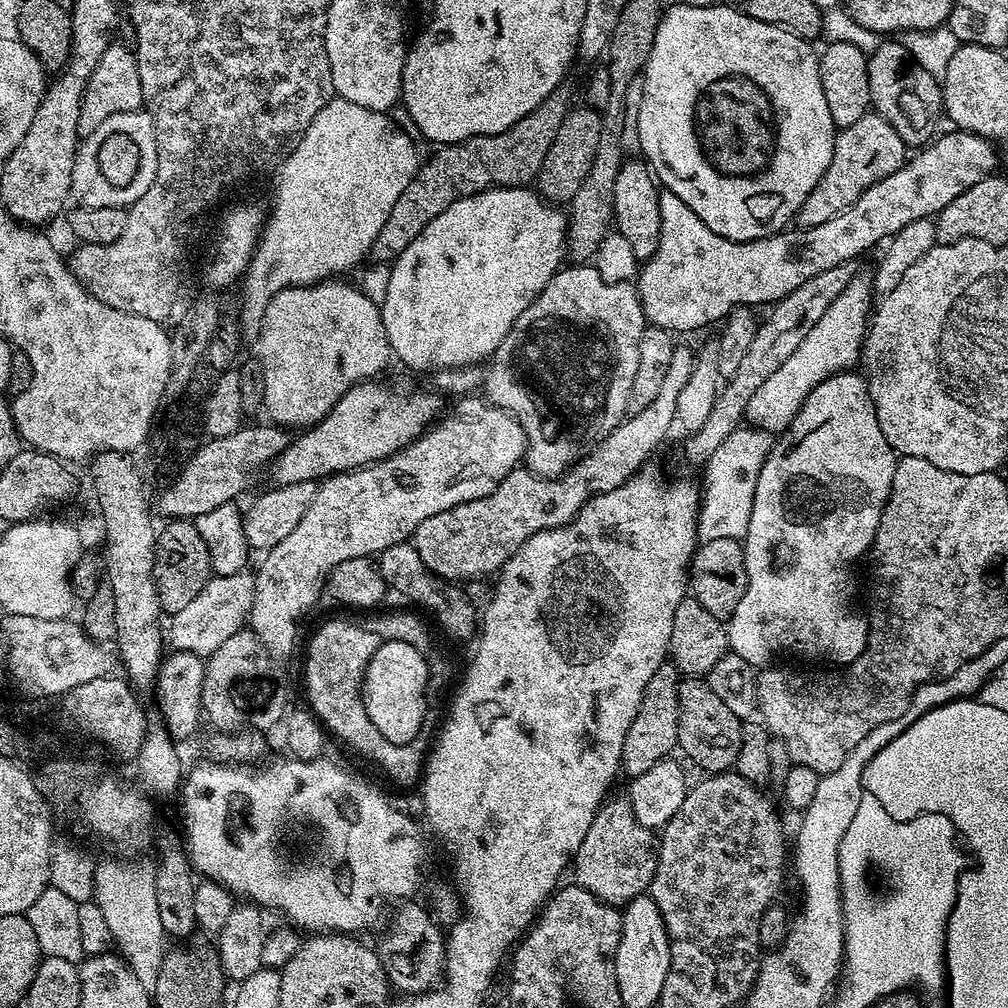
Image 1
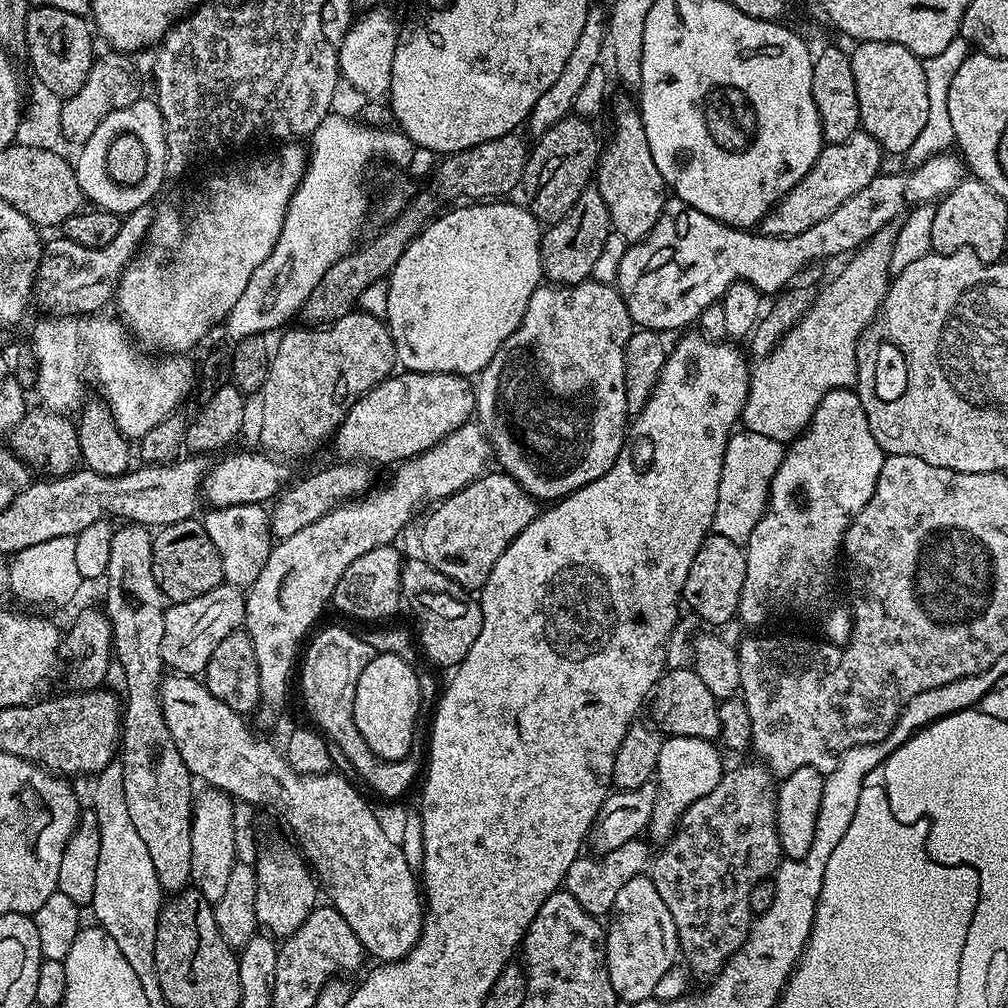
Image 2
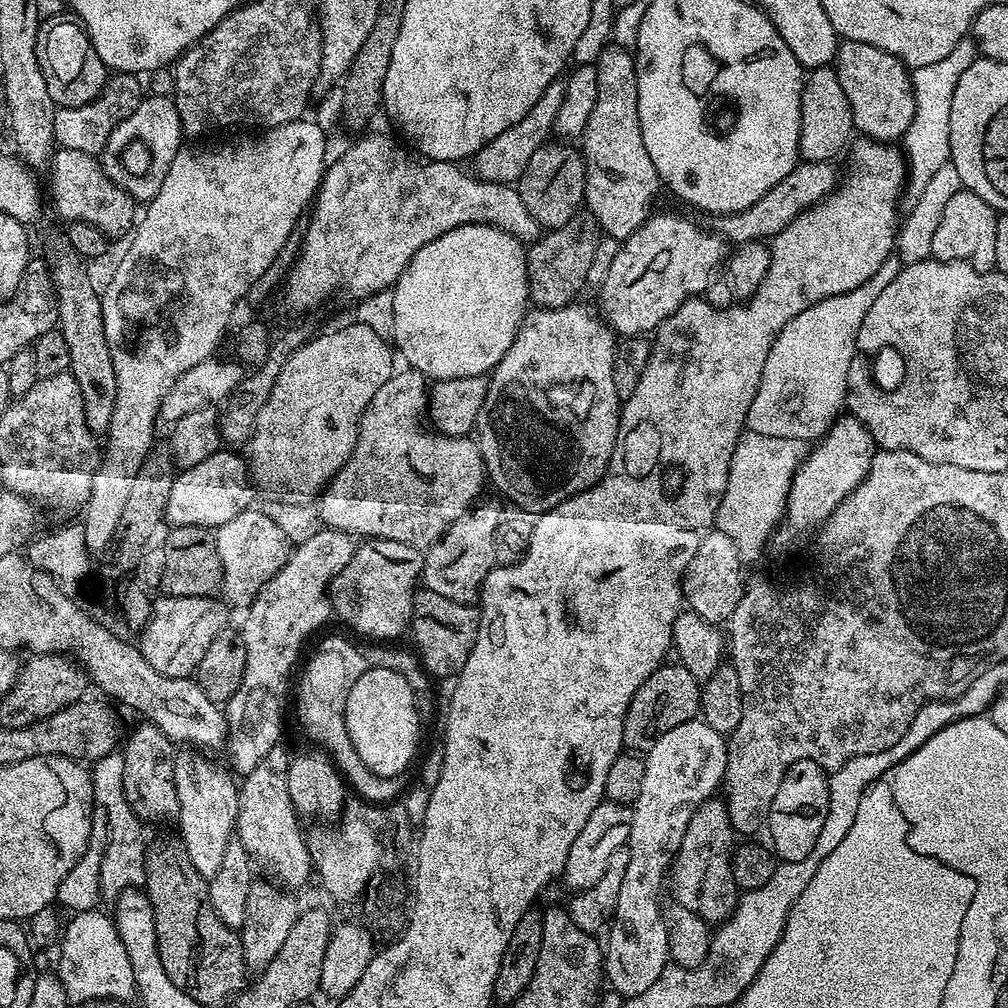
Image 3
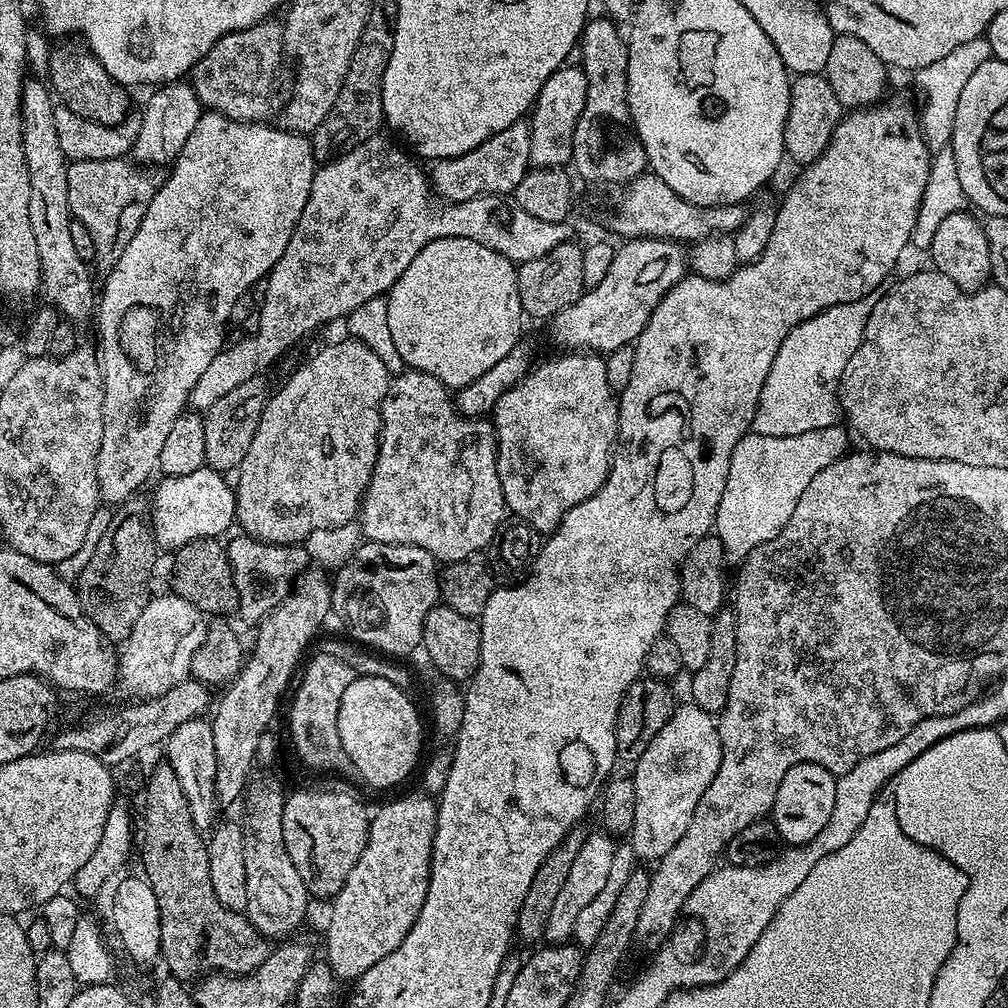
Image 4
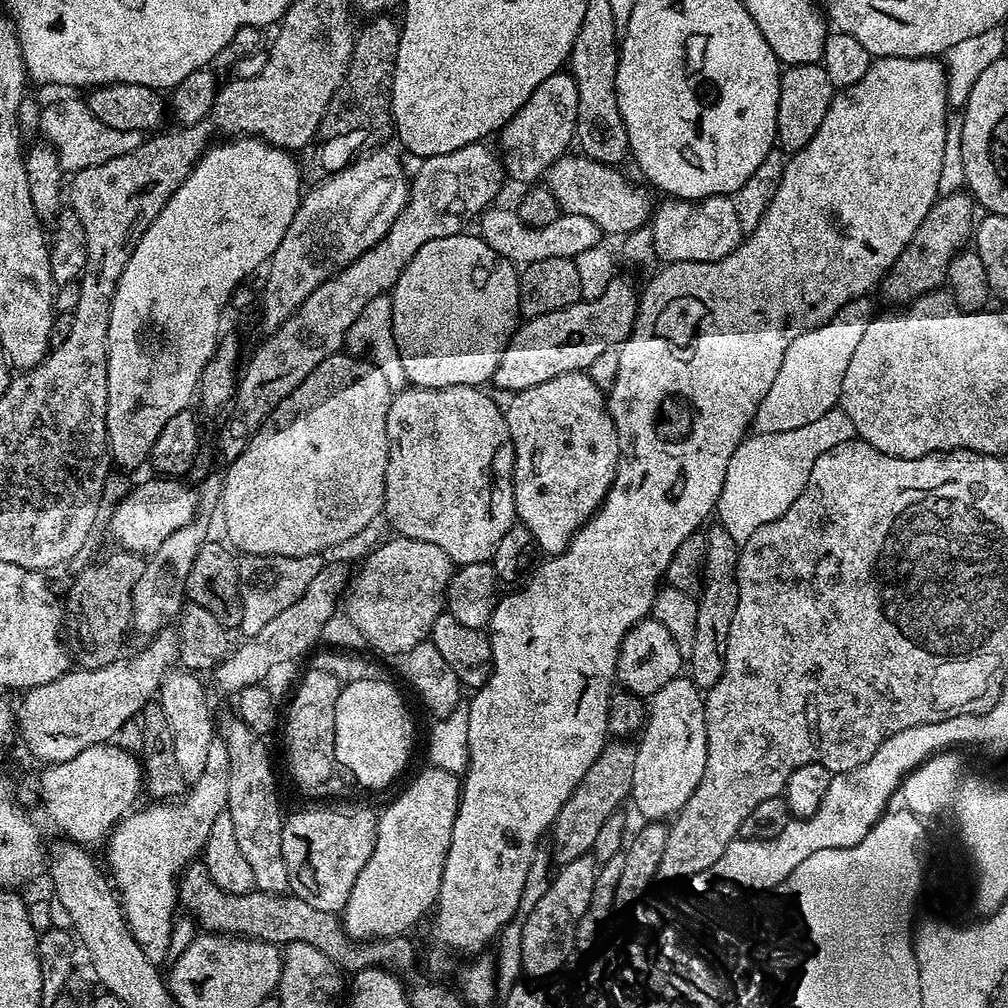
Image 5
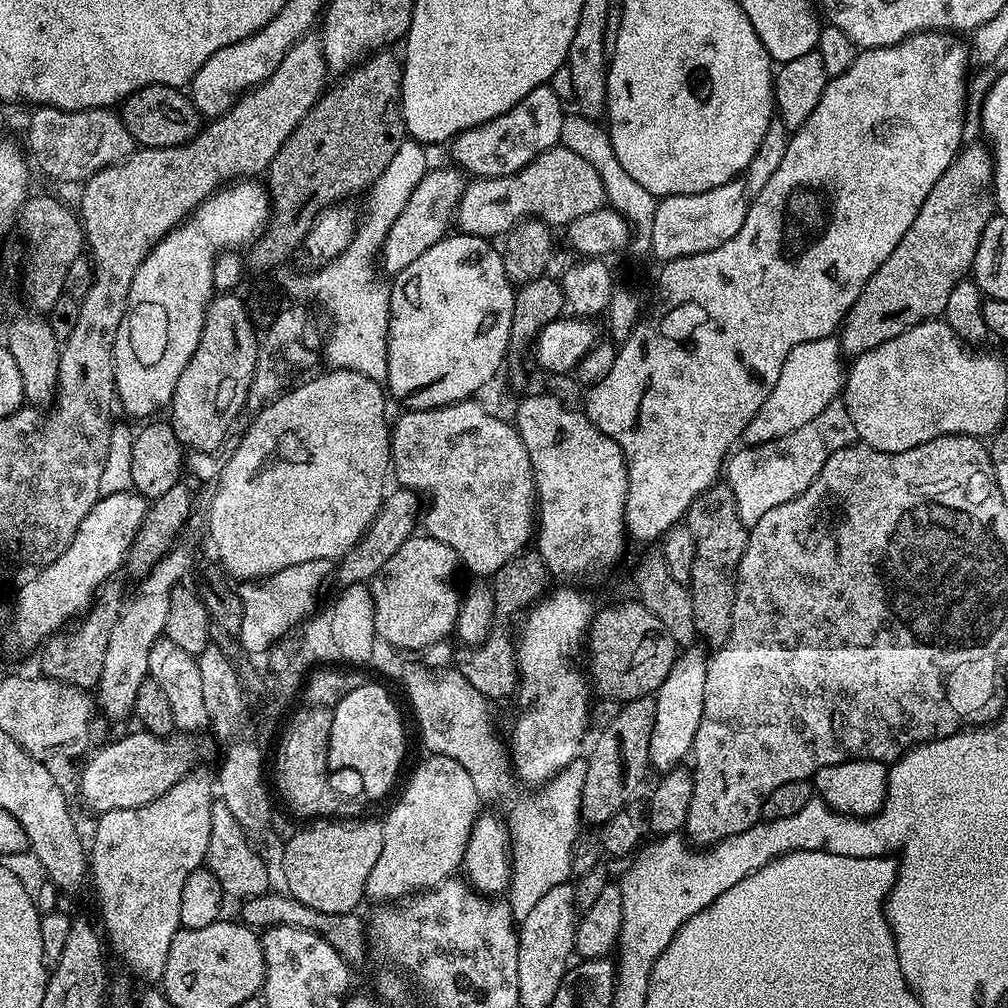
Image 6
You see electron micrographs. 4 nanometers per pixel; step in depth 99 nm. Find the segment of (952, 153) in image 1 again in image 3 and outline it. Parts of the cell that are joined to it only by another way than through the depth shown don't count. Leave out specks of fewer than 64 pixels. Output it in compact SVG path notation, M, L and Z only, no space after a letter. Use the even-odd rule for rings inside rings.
M658 212L649 215L647 222L621 243L618 254L614 254L614 262L610 262L610 270L606 270L604 283L598 288L599 315L620 338L655 333L660 323L670 318L670 314L674 314L674 310L678 310L682 302L706 292L708 284L717 275L716 267L719 264L721 267L726 260L725 241L715 232L707 227L699 228L694 221L687 220L676 212Z

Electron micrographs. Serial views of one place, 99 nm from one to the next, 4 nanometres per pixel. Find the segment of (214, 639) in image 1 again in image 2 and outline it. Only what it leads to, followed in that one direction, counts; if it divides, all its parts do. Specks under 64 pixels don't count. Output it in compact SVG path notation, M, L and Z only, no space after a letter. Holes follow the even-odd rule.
M219 584L198 598L186 602L169 603L164 610L164 633L162 634L162 658L173 673L196 676L203 673L210 662L210 654L226 634L237 631L244 623L245 593L232 584Z

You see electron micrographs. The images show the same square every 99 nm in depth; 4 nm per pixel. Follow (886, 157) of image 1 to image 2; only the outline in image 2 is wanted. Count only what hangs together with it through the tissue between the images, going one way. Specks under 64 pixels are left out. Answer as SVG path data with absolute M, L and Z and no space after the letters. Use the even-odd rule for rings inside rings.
M863 130L846 138L846 142L825 143L806 176L761 217L759 231L765 236L797 236L802 230L810 230L810 226L818 226L818 222L830 218L846 198L854 198L858 190L866 190L873 178L881 175L880 163L884 159L886 153L880 143Z

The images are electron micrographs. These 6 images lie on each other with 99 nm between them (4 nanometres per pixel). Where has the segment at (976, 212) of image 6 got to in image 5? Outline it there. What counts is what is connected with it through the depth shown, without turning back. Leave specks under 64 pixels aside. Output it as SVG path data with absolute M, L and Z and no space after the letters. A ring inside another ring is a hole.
M967 191L950 192L941 195L926 214L922 226L914 238L902 250L894 266L880 281L879 291L884 291L886 299L892 306L907 306L928 292L935 292L948 279L950 262L969 243L974 232L974 201Z

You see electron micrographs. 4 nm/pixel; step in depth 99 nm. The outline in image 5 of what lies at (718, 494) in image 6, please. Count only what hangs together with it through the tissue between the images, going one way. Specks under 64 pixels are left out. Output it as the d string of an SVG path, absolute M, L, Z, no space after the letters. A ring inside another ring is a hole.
M710 528L706 532L706 562L698 589L698 626L694 630L694 650L686 664L692 683L701 690L712 688L714 682L722 678L722 670L726 666L726 642L730 638L730 622L734 622L734 610L738 606L736 567L740 548L734 538L726 534L724 528Z

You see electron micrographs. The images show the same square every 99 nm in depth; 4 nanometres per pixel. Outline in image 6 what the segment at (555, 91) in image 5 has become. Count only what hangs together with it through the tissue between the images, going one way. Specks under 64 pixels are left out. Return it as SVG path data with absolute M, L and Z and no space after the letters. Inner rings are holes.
M552 86L535 88L526 94L526 98L522 98L522 102L518 102L518 106L506 110L506 114L498 114L498 118L490 118L490 122L482 122L458 133L450 144L452 156L465 173L473 172L473 177L509 176L522 170L522 166L534 162L538 154L560 144L565 115L564 104Z

